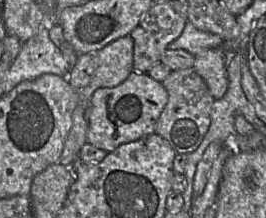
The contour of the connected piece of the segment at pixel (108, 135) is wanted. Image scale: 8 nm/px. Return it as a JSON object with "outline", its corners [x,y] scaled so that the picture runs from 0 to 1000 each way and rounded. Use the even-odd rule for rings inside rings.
{"outline":[[[500,321],[451,390],[372,404],[346,436],[327,651],[414,702],[459,661],[583,610],[586,564],[628,468],[632,422],[605,376],[556,335]]]}

